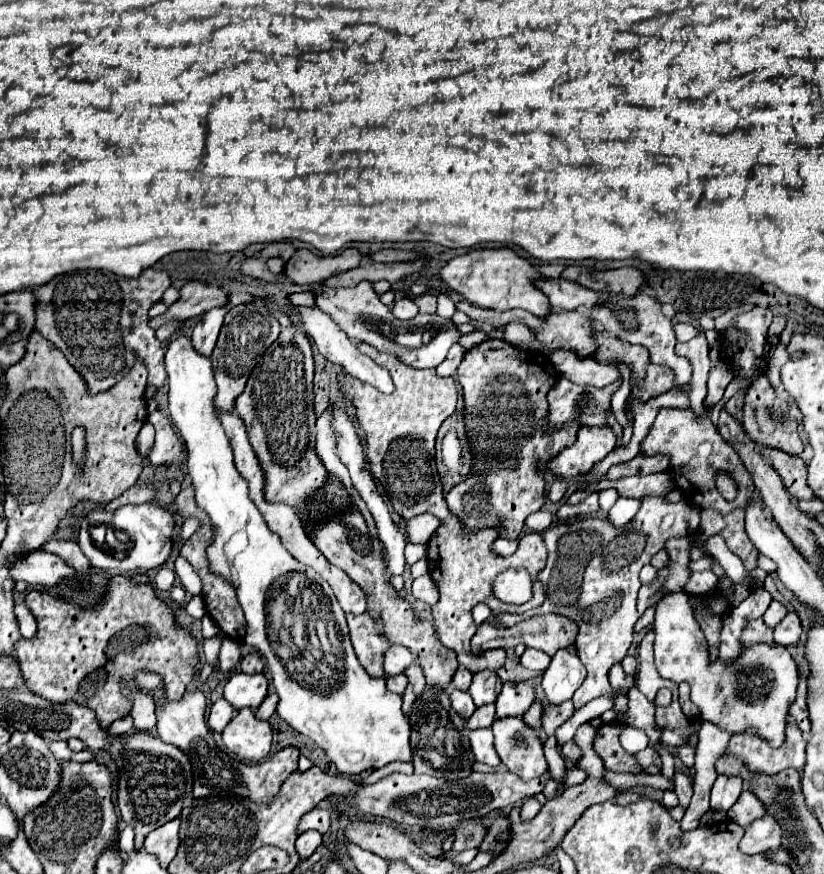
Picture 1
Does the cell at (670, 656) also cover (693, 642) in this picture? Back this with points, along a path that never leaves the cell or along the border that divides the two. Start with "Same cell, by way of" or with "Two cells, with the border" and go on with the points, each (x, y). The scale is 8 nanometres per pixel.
Same cell, by way of (681, 648)

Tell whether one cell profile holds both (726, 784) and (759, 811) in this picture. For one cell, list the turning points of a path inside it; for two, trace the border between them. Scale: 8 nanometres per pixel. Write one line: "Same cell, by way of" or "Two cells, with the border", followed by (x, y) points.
Two cells, with the border (727, 813), (729, 812), (729, 809), (737, 802), (737, 799), (739, 799), (739, 797), (741, 796), (742, 790), (744, 790)

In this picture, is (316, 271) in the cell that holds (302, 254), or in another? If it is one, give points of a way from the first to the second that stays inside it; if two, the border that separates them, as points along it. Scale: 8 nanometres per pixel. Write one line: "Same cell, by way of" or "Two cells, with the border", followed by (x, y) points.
Same cell, by way of (312, 264)

